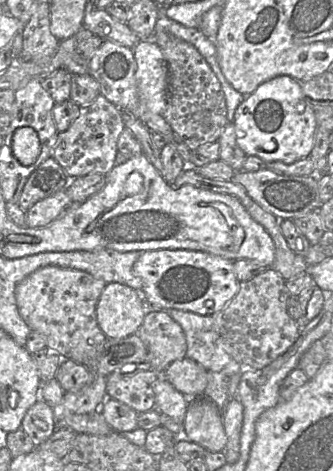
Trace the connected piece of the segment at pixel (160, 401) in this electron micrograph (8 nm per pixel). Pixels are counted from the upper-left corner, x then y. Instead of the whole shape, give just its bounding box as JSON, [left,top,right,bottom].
[155,376,190,426]

